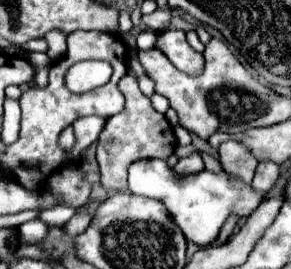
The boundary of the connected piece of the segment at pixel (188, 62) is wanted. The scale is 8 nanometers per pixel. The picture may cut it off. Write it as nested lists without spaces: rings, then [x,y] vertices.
[[[182,30],[159,32],[155,47],[166,54],[176,66],[180,66],[182,72],[192,76],[204,72],[204,56],[192,50]]]

